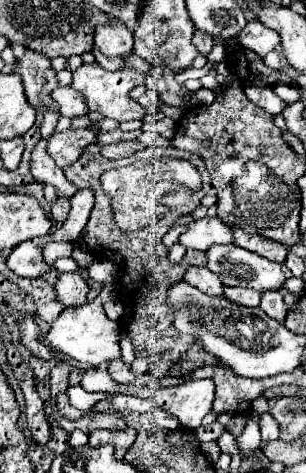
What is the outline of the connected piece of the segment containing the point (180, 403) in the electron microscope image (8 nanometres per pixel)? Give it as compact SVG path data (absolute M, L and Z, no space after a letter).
M194 380L178 386L162 388L158 386L150 398L164 408L166 412L174 414L182 424L190 428L198 428L202 418L212 412L214 400L214 382L212 380Z

